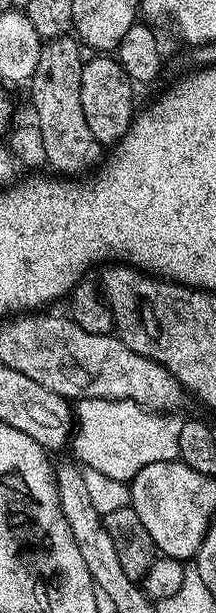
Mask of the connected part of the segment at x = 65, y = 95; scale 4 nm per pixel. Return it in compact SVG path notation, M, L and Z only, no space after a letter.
M71 35L47 41L30 81L32 108L36 111L34 123L42 132L43 149L46 150L45 165L64 178L75 177L75 172L84 174L95 169L102 156L101 145L97 144L94 134L90 134L90 125L82 110L82 66L85 57L80 56L80 52L80 41Z

